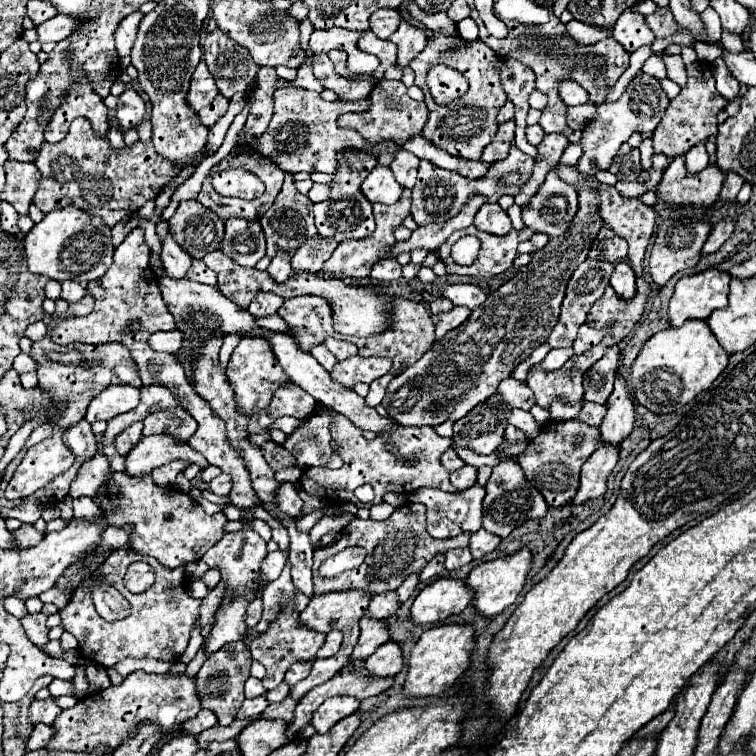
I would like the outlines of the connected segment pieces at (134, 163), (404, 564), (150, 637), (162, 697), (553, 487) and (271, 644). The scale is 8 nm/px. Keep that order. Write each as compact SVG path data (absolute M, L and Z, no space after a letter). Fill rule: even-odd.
M86 117L74 119L68 135L60 143L44 143L34 163L42 173L34 205L42 213L76 205L90 215L100 215L108 227L136 213L148 199L156 199L158 191L180 173L178 167L154 151L152 141L136 141L116 151L108 137L94 135L92 123Z
M408 503L408 505L398 507L386 521L372 521L372 519L364 521L364 519L356 517L342 530L341 537L336 543L314 551L314 567L312 567L314 595L324 595L328 591L350 591L350 589L360 589L370 595L394 591L408 575L420 573L436 553L444 553L454 547L468 547L468 539L470 539L468 533L462 533L460 537L454 537L454 539L442 539L442 541L432 539L426 531L426 507L420 503ZM348 546L366 549L364 563L356 569L336 575L336 577L330 577L330 579L322 577L318 573L321 563Z
M124 545L118 551L112 551L108 561L98 569L96 575L104 583L116 587L132 603L132 613L122 621L114 621L114 623L104 621L96 613L94 603L92 603L92 583L86 581L72 593L68 605L60 611L62 627L64 627L64 631L72 633L78 639L78 649L84 659L88 659L90 663L98 663L106 669L114 667L118 661L122 661L126 657L134 657L134 659L150 657L150 659L162 659L162 661L172 659L174 661L188 647L190 633L200 617L200 599L194 599L188 593L188 579L186 579L184 571L186 571L186 565L182 565L178 569L166 569L154 557L140 555L132 547ZM134 561L152 561L152 567L156 571L156 583L140 595L130 593L122 583L128 565Z
M136 671L128 675L122 685L118 687L112 685L104 691L94 691L88 697L84 697L76 707L62 711L52 725L56 729L56 735L48 743L48 749L92 751L100 743L110 745L114 749L124 741L124 737L128 737L134 725L152 721L160 729L172 731L174 725L182 725L186 719L196 717L200 709L202 707L194 677L188 677L184 673L156 675L156 673Z
M568 419L568 421L550 421L536 439L530 441L530 447L518 455L518 465L522 467L526 479L534 483L534 487L542 493L546 503L550 507L562 507L572 501L572 497L578 491L580 483L580 467L584 461L596 451L600 443L600 429L590 427L586 423L580 423L578 419ZM576 435L584 437L582 445L574 445Z
M288 603L280 609L278 617L274 619L274 623L264 631L260 633L258 637L254 637L250 641L250 653L252 653L252 659L256 659L258 663L262 663L266 667L266 675L262 679L264 683L264 689L270 691L274 687L278 687L282 681L284 681L284 673L288 671L288 667L296 661L312 661L316 657L316 651L324 645L324 633L318 633L318 631L312 631L312 629L306 629L302 623L300 623L300 611Z

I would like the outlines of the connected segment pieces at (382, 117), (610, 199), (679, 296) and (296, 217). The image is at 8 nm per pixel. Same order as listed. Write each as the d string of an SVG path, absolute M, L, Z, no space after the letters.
M378 81L370 95L370 111L366 113L346 113L338 119L340 127L356 129L368 143L392 141L404 145L410 137L418 135L426 125L428 111L424 103L418 103L408 97L406 85L402 81Z
M600 185L600 215L604 219L604 225L610 225L610 229L624 237L628 241L628 249L638 249L638 273L636 279L646 279L644 275L644 251L650 243L652 229L654 229L654 209L646 207L640 199L622 199L614 187Z
M718 269L682 277L670 299L670 323L682 327L688 319L708 319L714 309L728 305L730 275Z
M286 173L286 179L284 179L284 187L282 191L278 193L276 201L274 201L274 207L270 207L270 211L266 211L260 219L262 223L262 229L264 229L264 235L266 235L266 241L268 241L268 251L266 255L268 257L274 257L278 251L296 251L306 239L310 237L316 237L318 231L316 231L316 225L314 225L314 215L312 215L312 203L308 201L306 195L300 195L294 187L294 177L290 173Z

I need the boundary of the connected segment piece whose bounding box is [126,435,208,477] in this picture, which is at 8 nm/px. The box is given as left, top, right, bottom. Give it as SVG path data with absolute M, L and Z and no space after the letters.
M154 435L154 437L144 437L126 455L126 473L140 477L176 459L198 463L200 467L208 467L206 459L202 459L202 455L198 455L198 451L194 451L188 443L182 443L172 435Z

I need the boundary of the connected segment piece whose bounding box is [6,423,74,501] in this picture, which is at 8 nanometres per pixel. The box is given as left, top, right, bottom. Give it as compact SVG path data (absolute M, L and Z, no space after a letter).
M52 425L52 439L42 441L40 445L28 449L26 457L18 465L12 481L8 483L8 499L26 499L56 475L64 473L74 463L74 453L62 441L62 427Z

